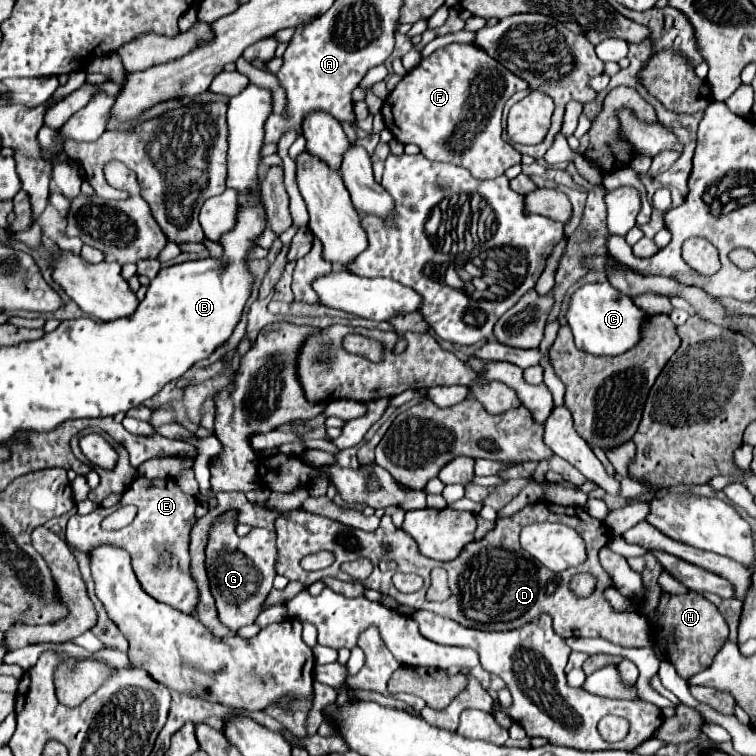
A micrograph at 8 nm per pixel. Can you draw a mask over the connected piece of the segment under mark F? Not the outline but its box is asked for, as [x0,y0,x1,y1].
[382,42,528,180]

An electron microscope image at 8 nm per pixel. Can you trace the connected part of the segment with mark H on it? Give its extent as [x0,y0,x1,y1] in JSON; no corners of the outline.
[656,592,728,680]

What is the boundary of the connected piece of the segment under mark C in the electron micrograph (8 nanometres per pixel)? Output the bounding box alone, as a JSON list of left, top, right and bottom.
[566,282,646,356]

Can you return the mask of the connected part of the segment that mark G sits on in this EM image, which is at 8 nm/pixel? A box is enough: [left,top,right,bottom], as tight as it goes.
[206,510,276,630]

